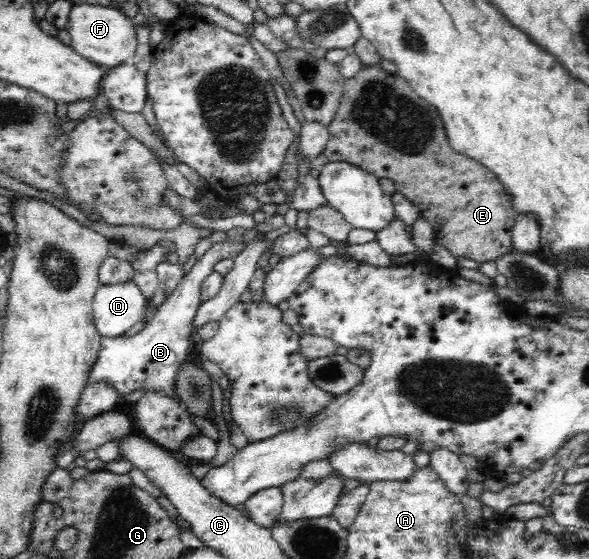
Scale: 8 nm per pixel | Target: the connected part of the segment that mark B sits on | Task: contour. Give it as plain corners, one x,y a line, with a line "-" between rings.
233,228
227,234
230,240
225,243
212,243
211,248
207,251
202,258
197,261
191,271
182,278
181,282
171,295
158,306
157,312
151,321
133,336
123,335
117,338
100,339
101,344
95,362
91,364
91,370
85,374
85,386
92,385
93,383
105,382
109,383
111,387
115,388
117,394
126,395
134,390
155,391
163,393
175,399
189,415
193,425
197,426
201,435
208,436
215,441
220,440
217,426
213,420
195,416
186,404
182,404
182,398
179,398
176,393
175,377
178,368
186,361
187,357
192,354
190,348
191,339
191,322
193,316
201,304
200,300
200,287
203,280
209,273
213,272
213,264
217,260
223,260
237,254
243,248
243,241
241,241
241,234
245,230
243,228

